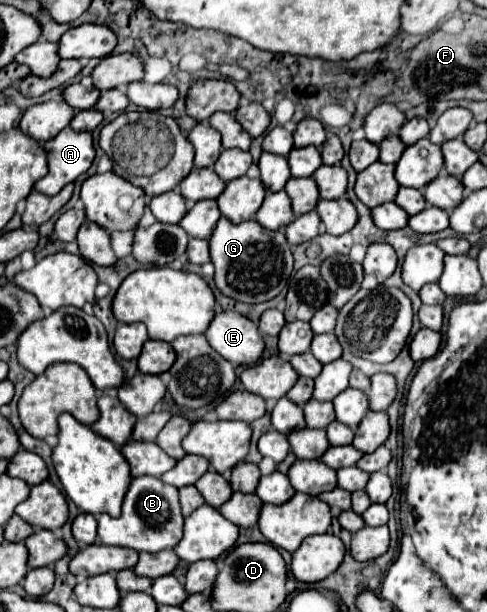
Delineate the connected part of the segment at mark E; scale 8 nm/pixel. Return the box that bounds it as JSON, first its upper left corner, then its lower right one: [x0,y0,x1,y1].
[205,311,265,365]

